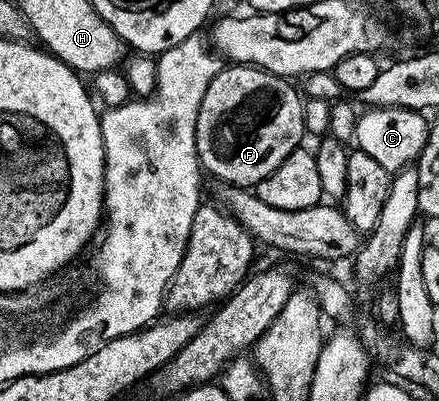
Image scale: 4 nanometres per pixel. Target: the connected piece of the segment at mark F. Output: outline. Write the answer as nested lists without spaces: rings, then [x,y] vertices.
[[[232,63],[227,67],[221,68],[220,72],[214,75],[210,87],[206,87],[206,95],[202,95],[202,107],[198,111],[198,123],[196,124],[196,154],[200,156],[201,166],[203,166],[207,172],[209,169],[209,171],[220,180],[220,183],[238,185],[241,187],[254,187],[262,179],[266,179],[266,175],[270,175],[274,172],[274,170],[298,148],[301,142],[303,142],[300,140],[306,137],[304,128],[305,102],[296,94],[296,89],[292,85],[295,84],[293,84],[291,80],[279,77],[273,73],[267,73],[264,69],[257,69],[255,65],[237,65]]]

